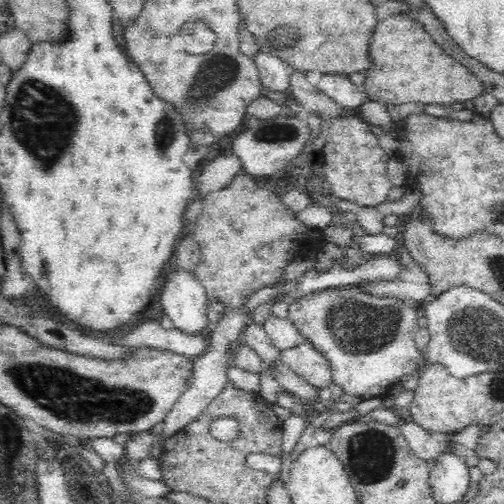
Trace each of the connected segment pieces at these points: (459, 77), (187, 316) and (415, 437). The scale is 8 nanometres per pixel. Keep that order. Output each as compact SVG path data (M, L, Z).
M393 13L388 20L382 20L374 32L374 40L370 44L370 60L374 62L370 66L370 74L366 79L366 92L381 105L404 104L409 102L425 104L440 104L445 106L450 103L460 102L462 104L471 103L473 98L478 98L484 94L484 83L476 74L472 74L466 66L458 63L452 56L448 56L426 32L424 26L420 26L416 19L403 13Z
M184 269L166 275L160 304L164 314L172 320L173 326L188 334L202 334L202 330L210 322L206 289L194 273Z
M408 422L398 427L406 437L410 450L418 458L427 460L429 463L435 460L438 455L445 451L446 445L441 436L428 432L418 424Z

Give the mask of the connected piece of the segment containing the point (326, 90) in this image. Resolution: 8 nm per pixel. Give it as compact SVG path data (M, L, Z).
M345 74L324 75L316 86L334 102L346 108L356 108L367 102L366 93Z

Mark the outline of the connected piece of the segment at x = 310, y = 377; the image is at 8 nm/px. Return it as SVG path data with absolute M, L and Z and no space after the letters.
M310 341L281 350L280 359L298 376L315 387L325 387L334 383L329 360L317 351Z

